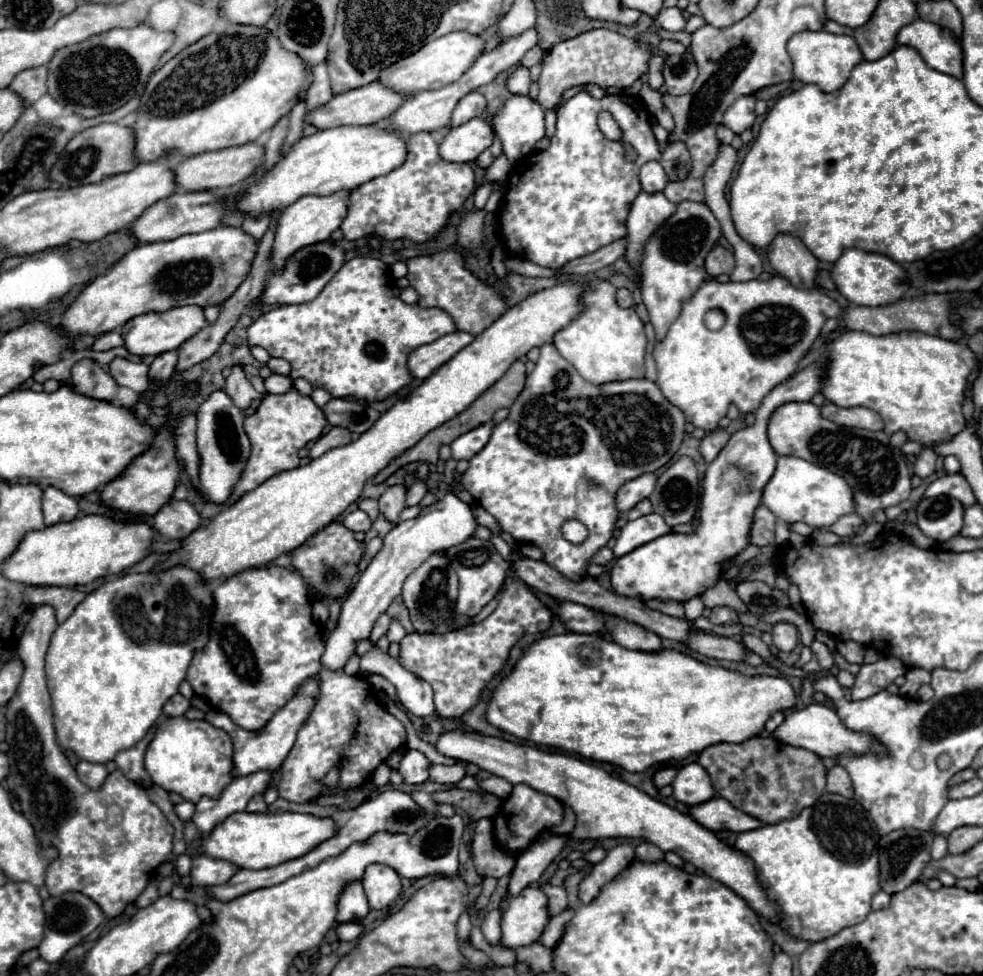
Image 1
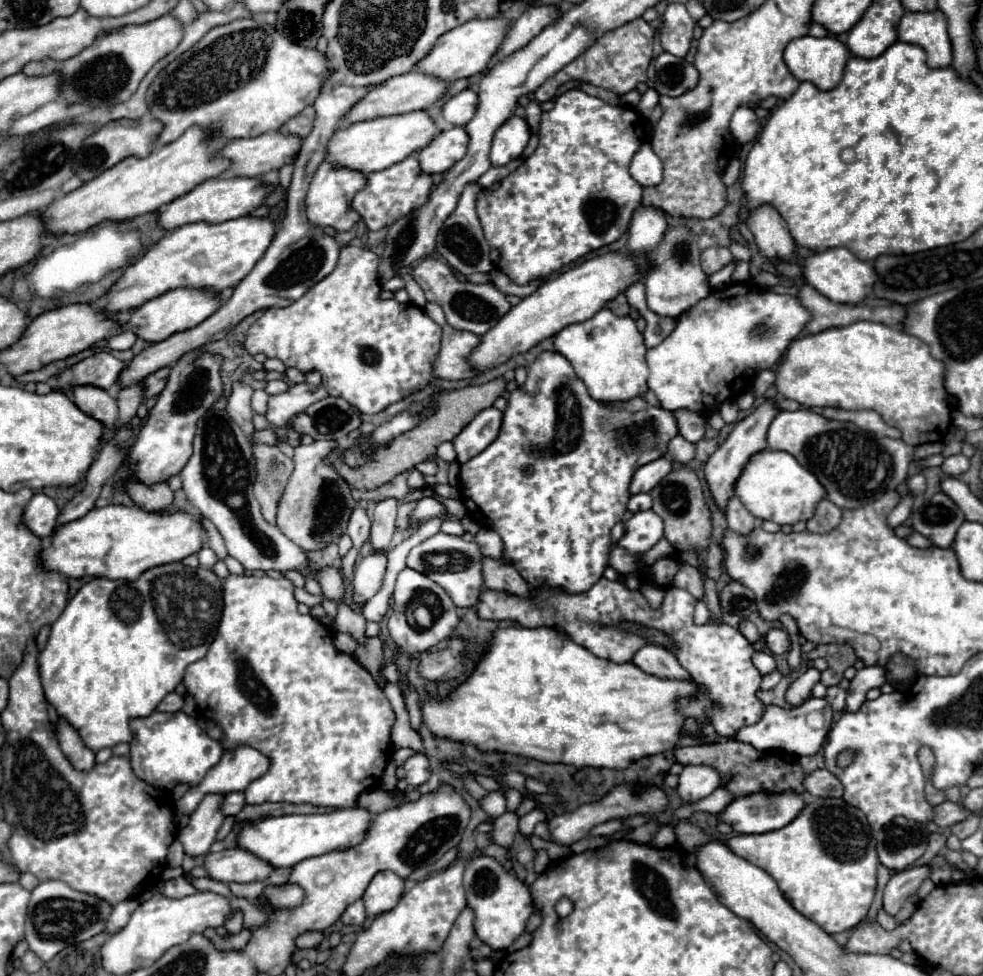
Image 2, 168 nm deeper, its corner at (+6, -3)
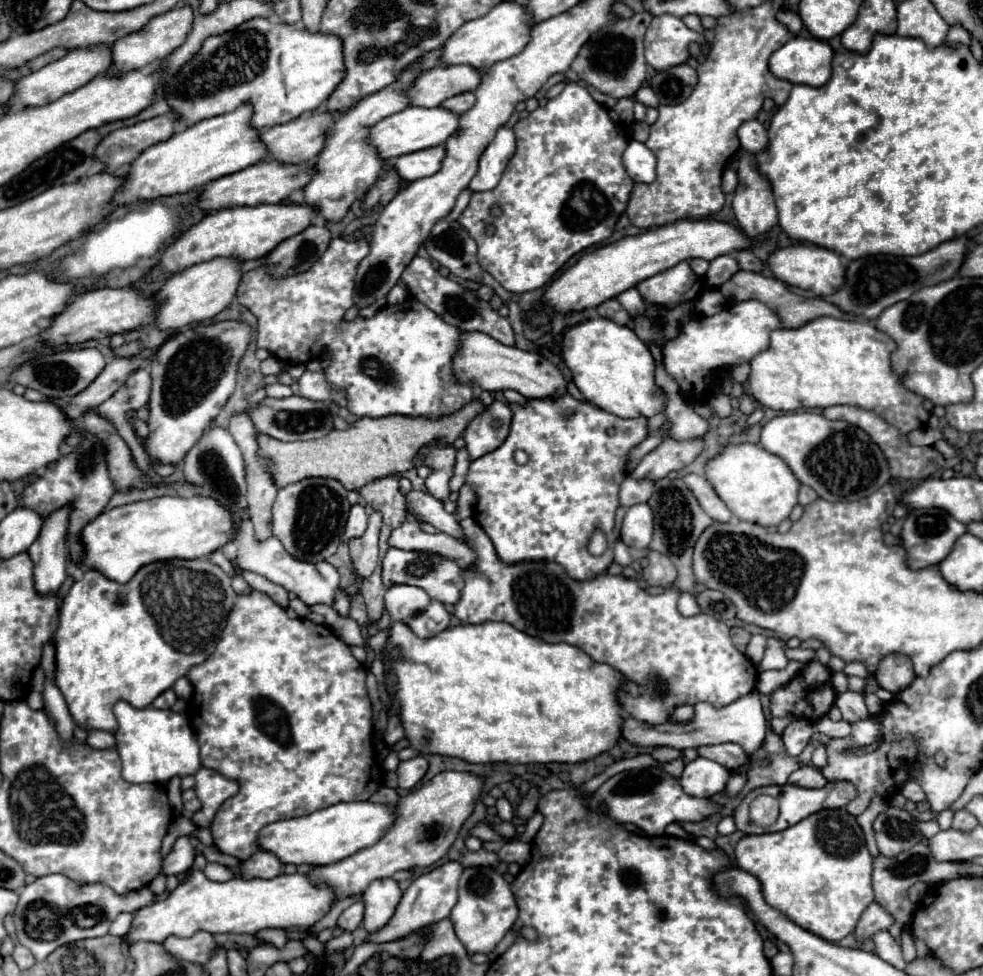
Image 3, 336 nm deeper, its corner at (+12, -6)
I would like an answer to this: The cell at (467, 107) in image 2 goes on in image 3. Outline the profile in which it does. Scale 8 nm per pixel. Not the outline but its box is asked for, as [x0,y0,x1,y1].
[442,92,476,116]

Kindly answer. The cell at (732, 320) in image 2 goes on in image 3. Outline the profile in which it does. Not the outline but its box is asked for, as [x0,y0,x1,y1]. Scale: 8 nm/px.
[662,300,780,404]

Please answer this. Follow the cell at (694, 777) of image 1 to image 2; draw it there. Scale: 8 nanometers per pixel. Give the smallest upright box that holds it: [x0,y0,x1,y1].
[676,765,720,803]

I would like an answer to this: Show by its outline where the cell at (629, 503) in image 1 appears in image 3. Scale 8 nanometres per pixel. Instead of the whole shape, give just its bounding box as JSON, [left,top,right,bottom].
[630,438,702,480]

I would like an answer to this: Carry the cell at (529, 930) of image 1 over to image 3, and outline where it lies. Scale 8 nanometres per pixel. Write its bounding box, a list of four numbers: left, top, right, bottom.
[450,868,518,954]

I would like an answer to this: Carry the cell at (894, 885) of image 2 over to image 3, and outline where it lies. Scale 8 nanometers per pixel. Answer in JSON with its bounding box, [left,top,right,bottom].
[856,902,894,940]

